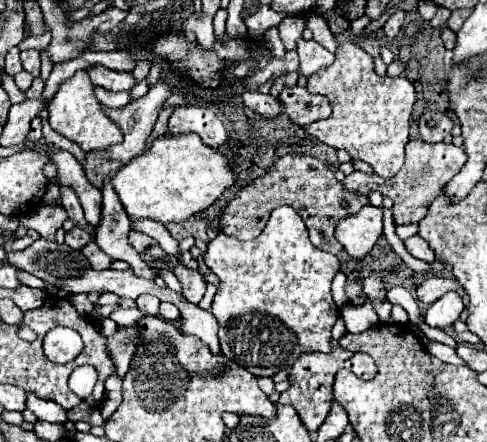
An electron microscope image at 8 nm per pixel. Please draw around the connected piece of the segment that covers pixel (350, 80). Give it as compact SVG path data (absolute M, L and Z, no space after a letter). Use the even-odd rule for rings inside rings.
M341 43L335 63L307 77L307 91L323 95L331 103L331 115L303 127L317 141L345 149L351 159L361 159L373 167L379 177L395 175L403 165L403 149L409 141L409 119L415 103L415 89L407 77L381 77L373 71L373 59L355 43ZM331 93L337 93L331 101Z

